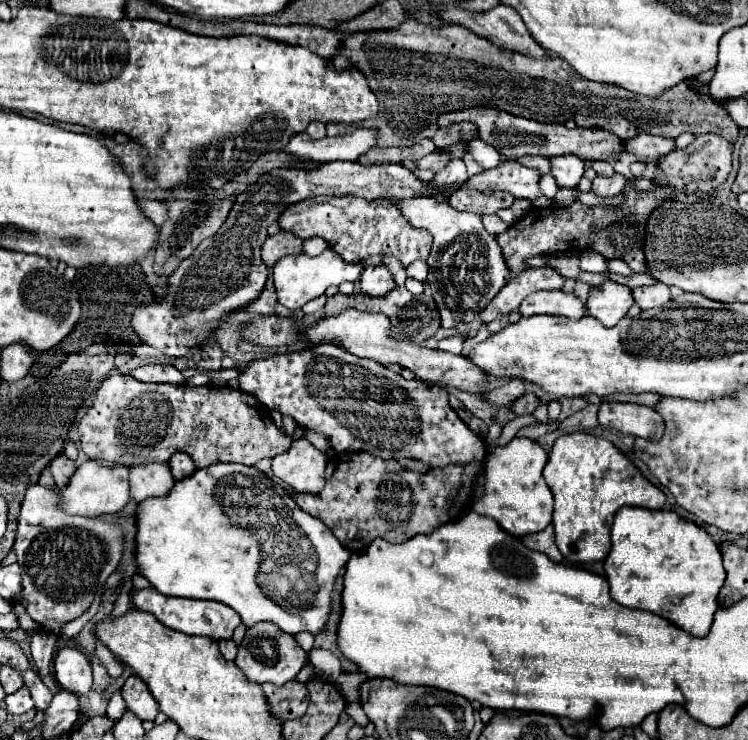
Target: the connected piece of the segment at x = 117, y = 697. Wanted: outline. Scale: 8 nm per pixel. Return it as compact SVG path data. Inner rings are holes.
M117 690L115 694L111 694L111 700L109 700L109 706L107 706L107 716L117 720L121 718L121 714L125 712L125 702L123 702L123 696L121 696L121 690Z

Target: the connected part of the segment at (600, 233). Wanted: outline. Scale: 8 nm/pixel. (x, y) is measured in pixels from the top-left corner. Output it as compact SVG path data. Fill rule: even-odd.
M627 182L625 192L627 198L619 206L591 208L581 202L573 202L571 206L551 204L549 208L529 208L519 222L515 222L503 234L497 236L497 242L513 276L525 270L523 262L527 258L555 254L561 250L593 250L603 254L605 258L619 258L627 262L633 272L645 272L645 256L641 252L641 244L645 244L645 218L649 218L649 210L655 210L657 204L671 198L673 190L657 186L655 192L641 194L635 192L633 182Z

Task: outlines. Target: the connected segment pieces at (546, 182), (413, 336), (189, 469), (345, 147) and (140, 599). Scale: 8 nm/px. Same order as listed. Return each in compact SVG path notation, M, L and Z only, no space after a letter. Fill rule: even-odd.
M545 174L545 176L541 178L539 186L541 186L541 192L543 192L547 198L555 198L555 192L559 190L559 184L557 184L557 180L555 180L551 174Z
M395 288L391 290L389 294L385 296L369 296L369 294L363 294L363 292L353 292L349 296L341 296L341 294L335 294L327 300L325 304L325 312L321 314L321 318L327 318L327 316L337 316L341 314L341 310L345 308L357 308L361 312L367 312L367 314L385 314L389 320L391 320L391 334L397 336L397 338L407 338L407 342L411 344L421 344L425 342L427 338L431 338L437 330L439 330L439 310L437 310L437 304L433 298L427 298L427 296L413 296L407 288Z
M175 454L171 460L169 460L169 468L175 476L175 480L183 480L183 478L189 478L197 468L193 464L193 460L189 458L189 454Z
M357 128L343 136L313 140L307 132L301 132L291 138L285 148L287 154L295 154L301 160L313 160L317 164L349 160L355 162L361 154L377 146L377 132L369 128Z
M155 588L149 590L135 590L133 592L133 602L139 610L145 610L153 614L159 622L165 626L183 632L183 634L197 634L197 636L207 636L213 640L227 640L233 636L233 630L239 626L241 618L235 610L231 610L225 604L213 602L213 600L189 600L189 598L171 598L171 596L161 596Z

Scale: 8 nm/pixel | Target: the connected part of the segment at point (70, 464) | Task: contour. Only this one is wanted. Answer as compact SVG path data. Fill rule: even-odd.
M61 454L61 456L57 456L57 458L53 458L53 460L51 460L49 468L51 468L51 474L53 474L53 478L55 478L55 486L63 488L63 486L67 486L67 484L69 484L71 476L75 474L77 464L75 464L73 460L69 460L67 456L63 456L63 454Z

